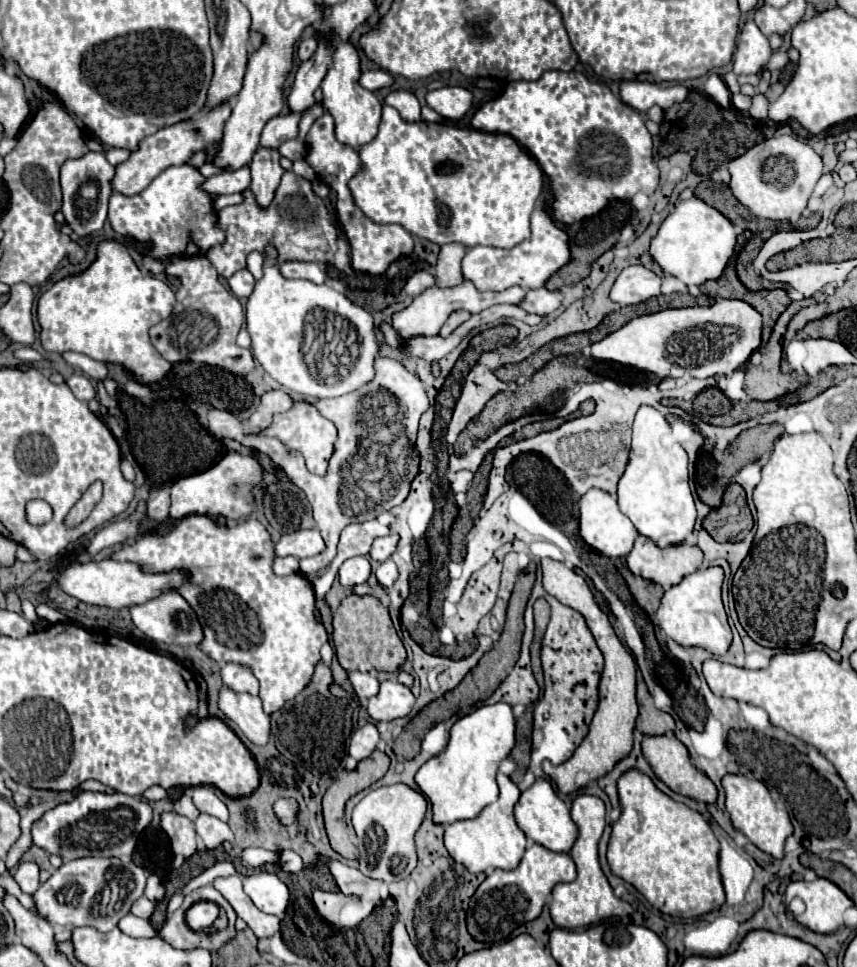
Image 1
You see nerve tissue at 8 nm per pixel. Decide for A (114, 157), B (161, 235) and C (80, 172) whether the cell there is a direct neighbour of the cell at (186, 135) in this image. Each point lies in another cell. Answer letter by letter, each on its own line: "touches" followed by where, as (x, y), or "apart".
A: touches (124, 160)
B: touches (150, 182)
C: touches (112, 179)

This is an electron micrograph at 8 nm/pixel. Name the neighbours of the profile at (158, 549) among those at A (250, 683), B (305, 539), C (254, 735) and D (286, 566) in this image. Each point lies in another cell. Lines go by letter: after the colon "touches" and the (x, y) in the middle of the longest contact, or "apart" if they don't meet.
A: touches (249, 670)
B: touches (273, 550)
C: touches (263, 707)
D: touches (278, 574)

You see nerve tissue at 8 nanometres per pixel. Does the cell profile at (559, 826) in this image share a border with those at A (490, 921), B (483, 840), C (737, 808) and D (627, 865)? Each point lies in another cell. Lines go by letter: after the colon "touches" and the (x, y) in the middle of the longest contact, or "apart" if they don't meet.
A: touches (548, 848)
B: touches (515, 819)
C: apart
D: apart

